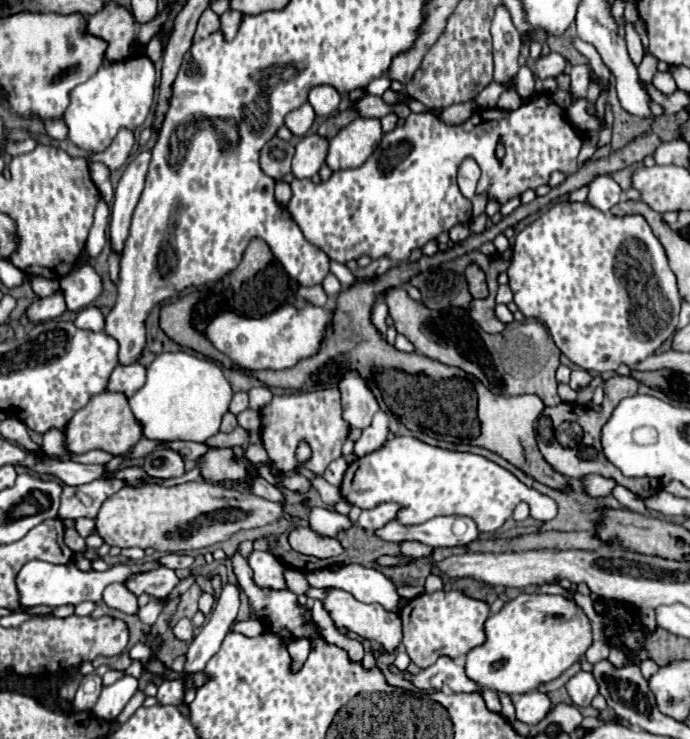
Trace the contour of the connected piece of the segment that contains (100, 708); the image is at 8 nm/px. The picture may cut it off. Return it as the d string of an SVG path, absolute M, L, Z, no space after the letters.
M124 676L120 682L102 688L102 694L92 712L100 720L114 720L114 716L122 712L122 708L128 704L128 700L136 690L138 690L138 680L134 676Z

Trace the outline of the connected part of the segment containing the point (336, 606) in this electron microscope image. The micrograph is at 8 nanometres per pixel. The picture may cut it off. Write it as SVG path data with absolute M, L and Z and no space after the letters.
M328 590L324 600L322 600L322 606L330 614L330 618L334 620L336 628L346 628L350 632L356 632L360 638L366 638L370 642L378 642L388 652L392 652L402 642L402 622L400 622L400 616L394 614L394 612L386 612L380 604L358 602L352 594L348 594L344 590Z

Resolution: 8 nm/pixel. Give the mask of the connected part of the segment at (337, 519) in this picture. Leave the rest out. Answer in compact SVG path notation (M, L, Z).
M310 508L308 524L312 532L324 538L338 538L340 532L354 526L354 522L348 516L336 510L328 510L328 508Z

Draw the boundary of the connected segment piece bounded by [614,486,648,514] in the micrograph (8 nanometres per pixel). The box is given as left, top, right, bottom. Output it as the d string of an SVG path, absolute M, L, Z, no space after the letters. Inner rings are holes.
M616 486L616 488L614 488L614 498L616 498L622 506L626 506L626 508L630 508L630 510L634 510L634 512L648 514L648 508L644 506L644 500L638 498L638 496L634 496L630 490L626 490L626 488L622 488L622 486Z

